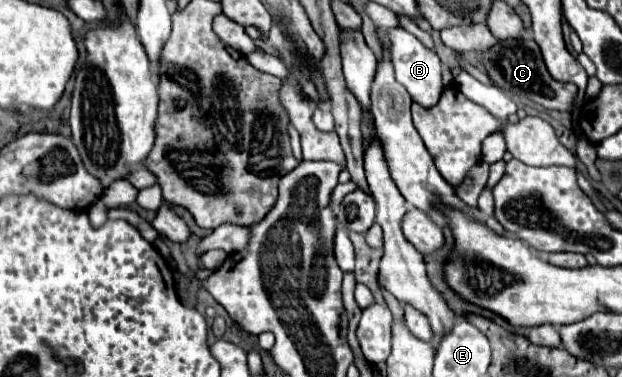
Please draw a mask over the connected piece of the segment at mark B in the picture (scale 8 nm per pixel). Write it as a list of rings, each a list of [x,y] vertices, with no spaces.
[[[388,29],[388,41],[390,41],[390,61],[394,65],[396,71],[396,79],[398,83],[402,83],[406,87],[406,91],[412,95],[412,99],[416,103],[420,103],[422,107],[432,107],[438,103],[440,93],[442,93],[442,61],[440,57],[428,49],[426,45],[420,43],[418,37],[414,37],[412,33],[408,33],[406,29]]]

